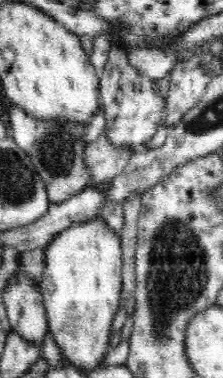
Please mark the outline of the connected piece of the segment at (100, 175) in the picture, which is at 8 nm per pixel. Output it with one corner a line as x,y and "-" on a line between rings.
103,130
95,142
84,148
84,165
91,175
91,186
104,187
113,181
123,172
132,154
126,146
113,146

